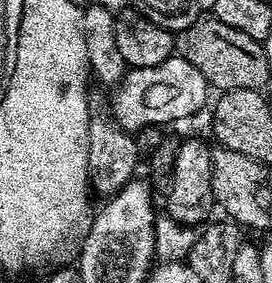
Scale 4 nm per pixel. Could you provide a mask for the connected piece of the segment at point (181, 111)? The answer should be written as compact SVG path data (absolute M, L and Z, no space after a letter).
M172 56L149 68L128 69L125 77L114 87L109 113L124 130L136 132L142 126L159 126L195 114L207 102L209 87L205 76L189 64L189 60Z

